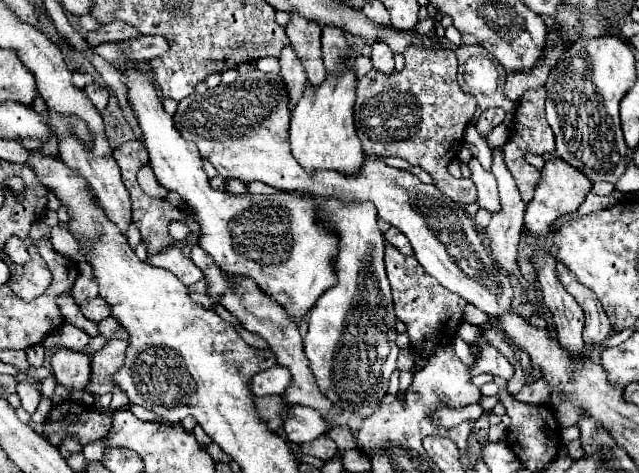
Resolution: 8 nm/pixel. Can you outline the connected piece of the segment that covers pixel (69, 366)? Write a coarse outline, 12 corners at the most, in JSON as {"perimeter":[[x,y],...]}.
{"perimeter":[[61,348],[51,356],[57,384],[87,392],[91,358]]}

